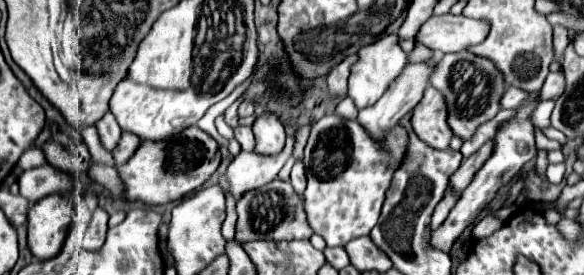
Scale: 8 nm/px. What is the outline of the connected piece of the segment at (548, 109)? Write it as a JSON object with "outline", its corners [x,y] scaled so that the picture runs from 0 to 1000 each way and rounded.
{"outline":[[[950,364],[928,367],[921,378],[911,415],[911,444],[918,465],[935,465],[943,458],[943,411],[949,396]]]}

